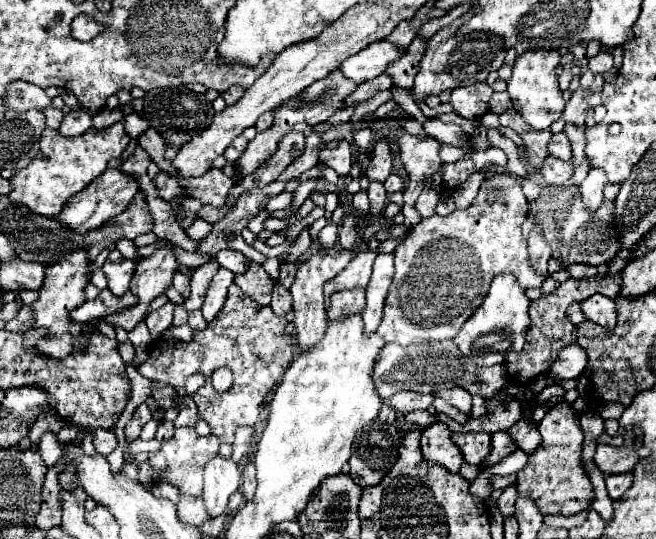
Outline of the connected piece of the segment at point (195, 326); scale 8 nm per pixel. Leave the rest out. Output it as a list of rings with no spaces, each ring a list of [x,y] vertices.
[[[192,310],[192,312],[190,312],[190,318],[188,318],[188,326],[190,326],[194,332],[198,332],[198,330],[204,330],[208,324],[206,324],[206,320],[204,320],[204,316],[202,316],[200,310]]]

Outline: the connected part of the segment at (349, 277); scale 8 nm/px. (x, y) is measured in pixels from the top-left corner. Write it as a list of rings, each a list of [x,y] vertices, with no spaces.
[[[366,250],[366,252],[358,252],[352,262],[348,264],[348,268],[344,268],[336,278],[332,278],[330,282],[326,282],[326,288],[324,288],[324,294],[326,296],[332,296],[334,292],[340,292],[340,290],[352,290],[352,288],[366,288],[368,284],[368,278],[370,278],[370,272],[372,272],[372,262],[374,258],[378,256],[380,252],[378,250]]]

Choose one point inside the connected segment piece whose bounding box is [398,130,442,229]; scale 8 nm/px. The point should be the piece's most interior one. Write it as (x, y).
(420, 157)

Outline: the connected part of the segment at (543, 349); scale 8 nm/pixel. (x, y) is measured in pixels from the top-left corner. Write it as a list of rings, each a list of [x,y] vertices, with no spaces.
[[[620,270],[614,276],[601,277],[590,280],[566,280],[560,284],[560,288],[552,294],[542,296],[540,300],[534,300],[530,306],[530,318],[532,318],[532,328],[526,336],[526,344],[522,348],[522,352],[510,354],[504,358],[504,368],[508,372],[508,382],[520,382],[520,384],[530,384],[534,382],[540,374],[546,374],[552,370],[552,364],[556,362],[558,352],[566,346],[572,344],[576,340],[576,324],[570,322],[570,318],[566,316],[566,310],[570,304],[574,302],[584,302],[588,296],[594,296],[596,292],[615,299],[619,294],[622,285],[622,272]]]

